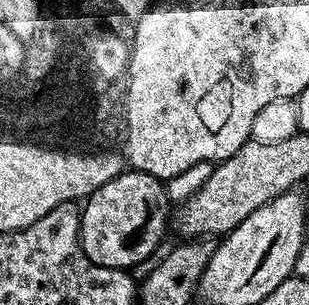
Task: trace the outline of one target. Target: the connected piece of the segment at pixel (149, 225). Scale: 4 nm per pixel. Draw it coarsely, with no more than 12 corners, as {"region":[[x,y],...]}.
{"region":[[121,171],[83,202],[82,251],[135,270],[170,225],[165,182]]}

